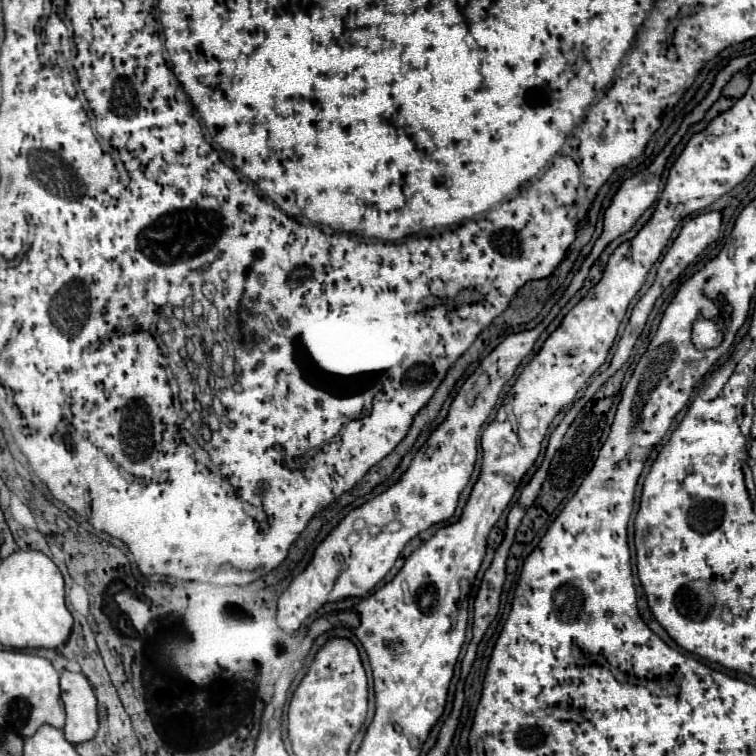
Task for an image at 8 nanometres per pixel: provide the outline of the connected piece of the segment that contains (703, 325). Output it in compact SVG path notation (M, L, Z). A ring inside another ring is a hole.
M699 319L693 325L693 343L697 349L717 347L723 341L724 329L720 328L714 320Z

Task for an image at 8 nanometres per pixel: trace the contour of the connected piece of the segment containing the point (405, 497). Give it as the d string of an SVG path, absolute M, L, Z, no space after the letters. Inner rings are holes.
M547 321L539 323L537 327L533 327L529 331L519 331L519 333L507 335L479 363L477 371L465 381L465 385L455 395L455 399L453 399L453 403L449 407L447 419L427 437L425 445L419 449L419 453L415 453L409 469L401 475L401 479L395 485L389 485L381 495L377 495L371 501L363 503L361 507L349 511L347 517L341 519L341 523L321 541L321 545L317 545L311 563L291 581L291 585L279 597L277 623L279 623L281 629L285 629L287 633L295 633L301 627L301 623L311 613L315 613L323 603L341 601L345 597L363 597L363 595L367 595L389 573L389 569L397 561L397 557L403 551L403 547L415 535L419 535L421 531L429 529L431 525L437 525L437 523L449 519L455 513L455 507L457 507L457 501L459 501L459 493L469 483L473 467L475 467L475 461L477 461L477 435L479 435L479 429L487 421L489 413L493 411L503 385L513 377L513 373L519 367L519 363L523 361L523 357L527 357L531 353L537 337L545 331L545 327L547 327Z

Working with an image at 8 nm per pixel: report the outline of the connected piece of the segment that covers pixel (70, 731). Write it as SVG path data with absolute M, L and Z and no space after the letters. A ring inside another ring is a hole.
M61 673L61 699L67 711L63 735L69 743L79 745L97 733L97 699L91 683L83 673Z

